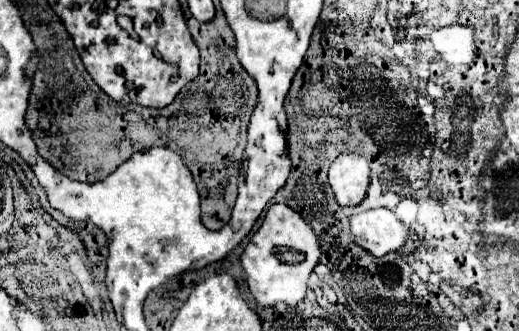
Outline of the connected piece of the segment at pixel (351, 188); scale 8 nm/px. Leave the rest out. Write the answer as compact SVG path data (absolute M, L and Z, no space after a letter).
M342 154L328 170L328 182L340 206L358 206L370 184L370 168L360 154Z

